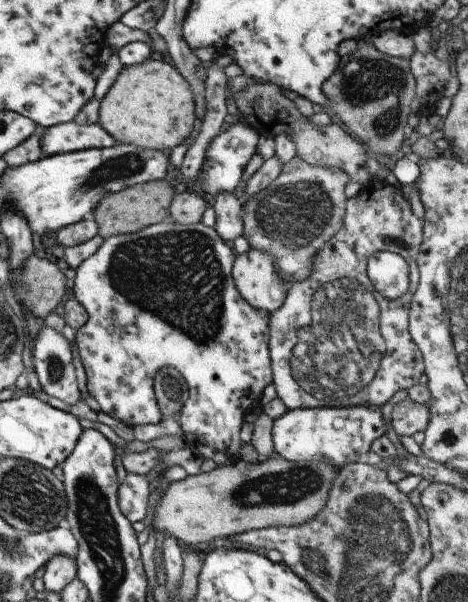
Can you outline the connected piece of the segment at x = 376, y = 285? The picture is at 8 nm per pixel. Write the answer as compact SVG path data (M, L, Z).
M377 250L369 255L366 275L373 290L386 300L396 300L408 288L408 263L390 250Z

